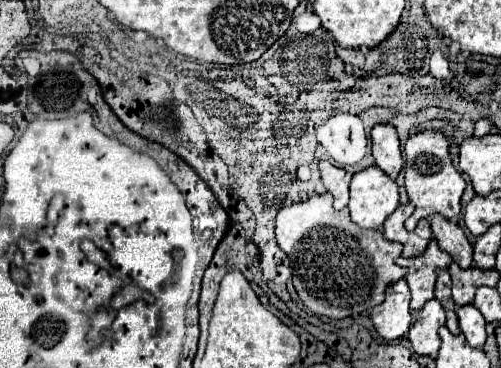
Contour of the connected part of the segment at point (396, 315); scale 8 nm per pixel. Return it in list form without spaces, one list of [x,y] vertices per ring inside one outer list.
[[[399,279],[397,283],[391,283],[385,291],[385,301],[371,309],[369,317],[373,321],[375,331],[387,339],[399,339],[409,331],[411,325],[411,313],[409,313],[409,287],[405,279]]]

